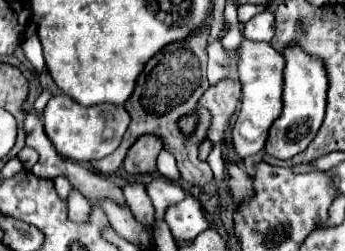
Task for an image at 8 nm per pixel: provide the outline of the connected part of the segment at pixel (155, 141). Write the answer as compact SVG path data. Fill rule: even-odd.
M155 135L139 137L139 141L135 141L135 145L129 149L129 159L125 159L125 171L131 175L155 173L157 155L161 149L163 149L163 145L161 145L159 137L155 137Z

